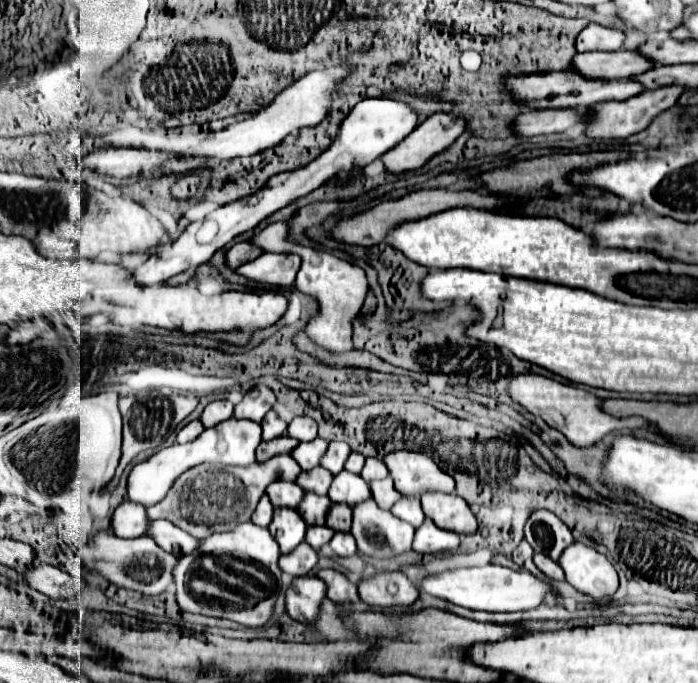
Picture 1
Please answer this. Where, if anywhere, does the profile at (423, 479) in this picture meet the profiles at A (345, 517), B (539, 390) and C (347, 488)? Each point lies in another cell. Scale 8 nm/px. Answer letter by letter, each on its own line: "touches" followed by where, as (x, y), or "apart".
A: apart
B: apart
C: apart

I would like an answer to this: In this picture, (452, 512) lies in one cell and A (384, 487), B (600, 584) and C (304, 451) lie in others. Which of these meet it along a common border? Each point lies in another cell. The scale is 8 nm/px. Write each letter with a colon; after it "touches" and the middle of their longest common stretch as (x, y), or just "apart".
A: apart
B: apart
C: apart

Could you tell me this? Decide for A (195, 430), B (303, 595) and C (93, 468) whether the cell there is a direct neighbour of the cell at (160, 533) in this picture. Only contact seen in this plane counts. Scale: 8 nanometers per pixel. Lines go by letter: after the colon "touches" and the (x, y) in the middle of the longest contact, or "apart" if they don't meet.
A: apart
B: apart
C: apart

